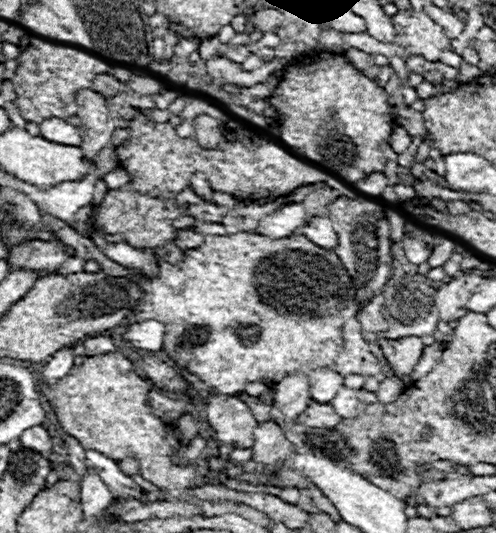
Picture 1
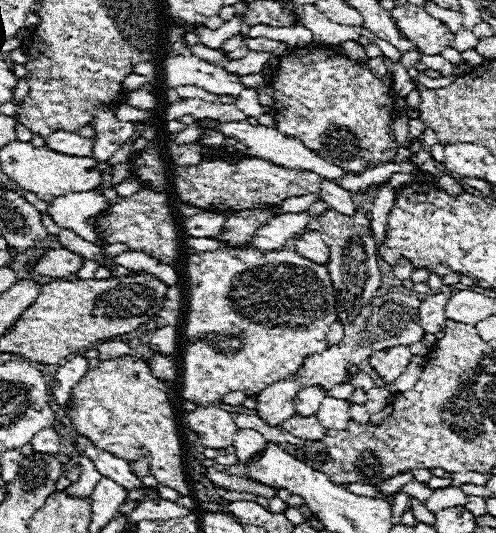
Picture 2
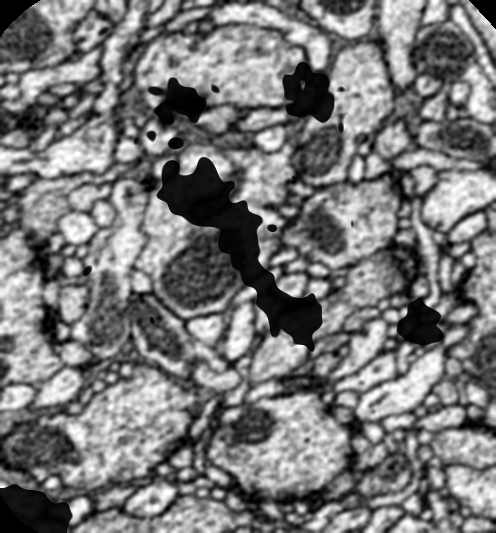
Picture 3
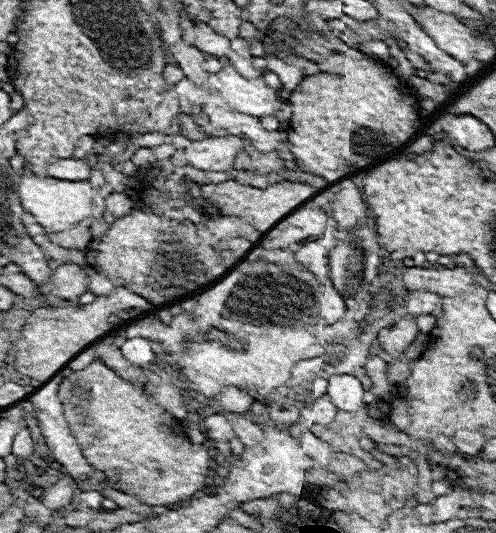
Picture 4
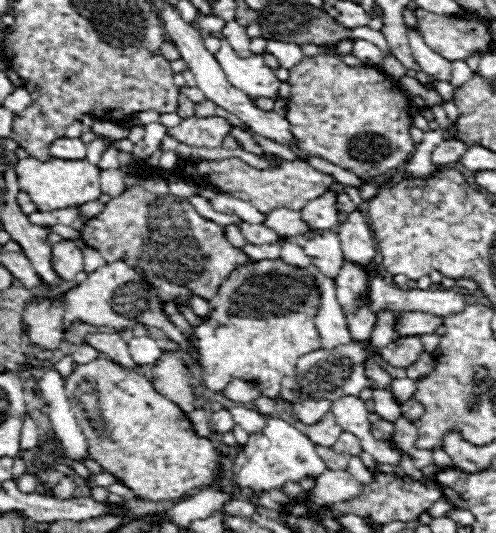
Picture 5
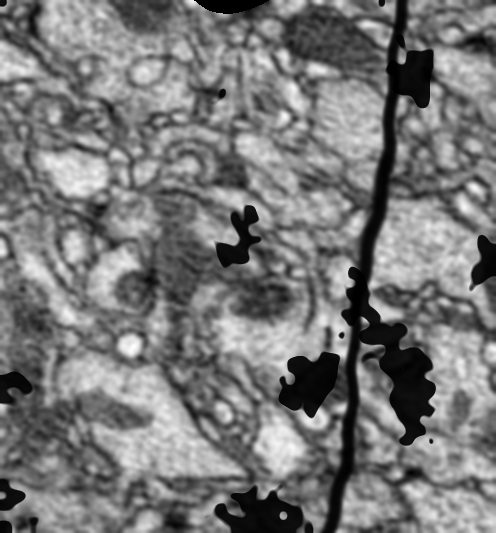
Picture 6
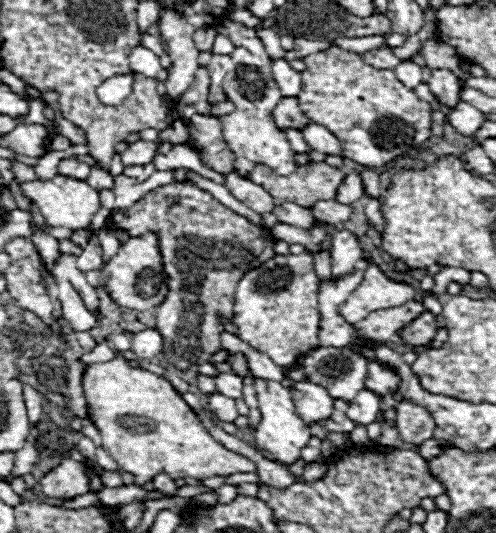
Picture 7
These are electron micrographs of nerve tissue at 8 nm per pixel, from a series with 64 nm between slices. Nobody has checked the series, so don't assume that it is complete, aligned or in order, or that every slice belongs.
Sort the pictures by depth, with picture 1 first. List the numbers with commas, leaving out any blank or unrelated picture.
1, 2, 3, 4, 5, 6, 7

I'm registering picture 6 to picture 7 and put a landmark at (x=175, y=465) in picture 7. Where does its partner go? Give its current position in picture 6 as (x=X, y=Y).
(x=166, y=463)

